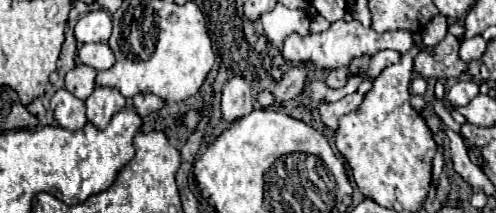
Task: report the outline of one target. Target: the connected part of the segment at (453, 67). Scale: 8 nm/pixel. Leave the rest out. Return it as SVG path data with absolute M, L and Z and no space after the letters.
M446 35L442 43L434 47L434 55L420 51L414 57L414 73L424 79L454 79L468 71L468 65L458 59L460 41L454 35Z

